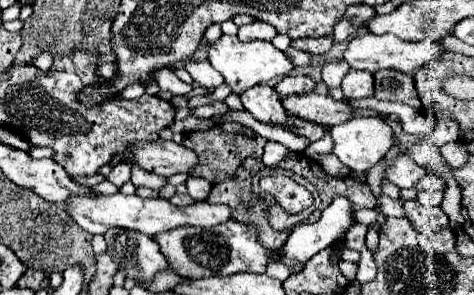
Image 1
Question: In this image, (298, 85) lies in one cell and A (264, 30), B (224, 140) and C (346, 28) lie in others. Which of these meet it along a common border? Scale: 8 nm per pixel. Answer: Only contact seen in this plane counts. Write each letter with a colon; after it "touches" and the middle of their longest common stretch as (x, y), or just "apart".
A: apart
B: apart
C: apart

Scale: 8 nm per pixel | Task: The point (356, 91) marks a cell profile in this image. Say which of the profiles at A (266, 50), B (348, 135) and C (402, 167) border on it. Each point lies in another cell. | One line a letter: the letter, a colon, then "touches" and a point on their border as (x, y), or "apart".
A: apart
B: apart
C: apart

